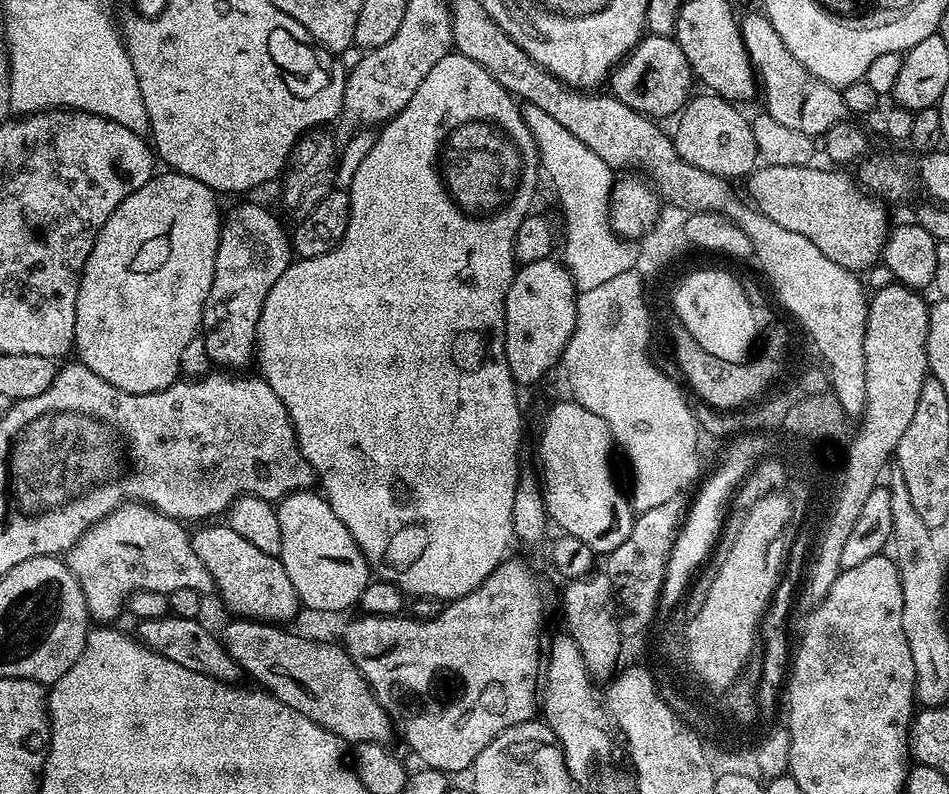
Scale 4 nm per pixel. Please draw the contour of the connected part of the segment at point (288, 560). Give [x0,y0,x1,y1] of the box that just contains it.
[275,490,370,612]

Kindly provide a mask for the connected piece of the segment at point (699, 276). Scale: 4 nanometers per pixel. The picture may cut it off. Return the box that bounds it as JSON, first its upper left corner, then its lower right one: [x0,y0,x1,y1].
[672,268,757,361]

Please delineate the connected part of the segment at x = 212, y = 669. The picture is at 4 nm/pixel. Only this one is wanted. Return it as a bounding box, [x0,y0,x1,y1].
[134,614,242,681]

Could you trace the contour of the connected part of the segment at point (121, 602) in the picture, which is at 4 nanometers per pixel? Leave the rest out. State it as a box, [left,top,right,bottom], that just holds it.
[66,502,214,622]

